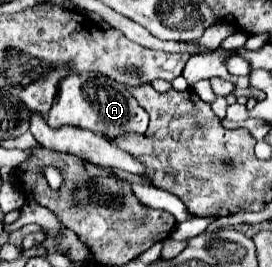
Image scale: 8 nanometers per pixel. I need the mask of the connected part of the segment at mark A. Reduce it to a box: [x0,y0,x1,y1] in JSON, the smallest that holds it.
[47,73,149,137]

